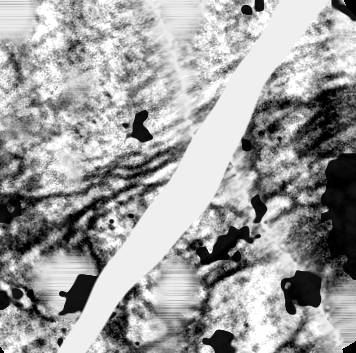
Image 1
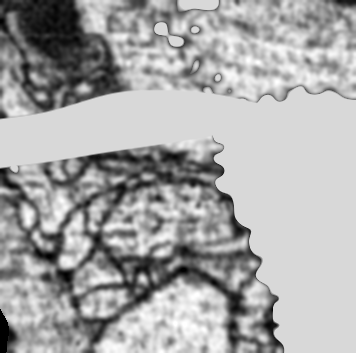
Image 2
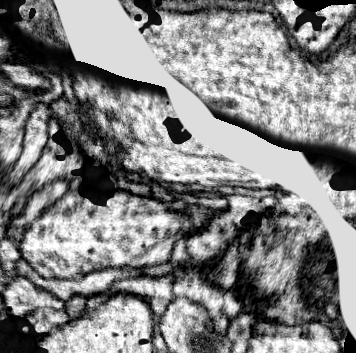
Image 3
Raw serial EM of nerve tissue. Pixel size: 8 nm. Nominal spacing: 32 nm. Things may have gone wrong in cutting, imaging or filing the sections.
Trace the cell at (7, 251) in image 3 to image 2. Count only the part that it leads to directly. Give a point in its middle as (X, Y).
(77, 244)

